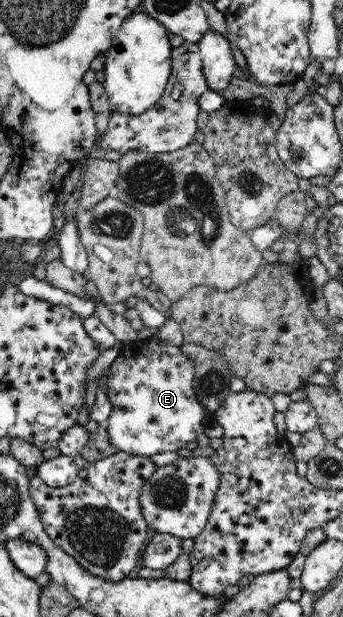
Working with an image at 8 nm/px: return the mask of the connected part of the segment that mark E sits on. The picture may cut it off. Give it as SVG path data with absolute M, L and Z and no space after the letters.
M152 335L145 340L126 341L115 361L102 374L107 385L107 398L111 403L111 414L105 424L109 441L119 451L134 456L151 457L161 452L177 452L184 447L196 444L201 433L206 433L213 420L213 414L204 410L193 390L195 367L180 347L171 346Z

